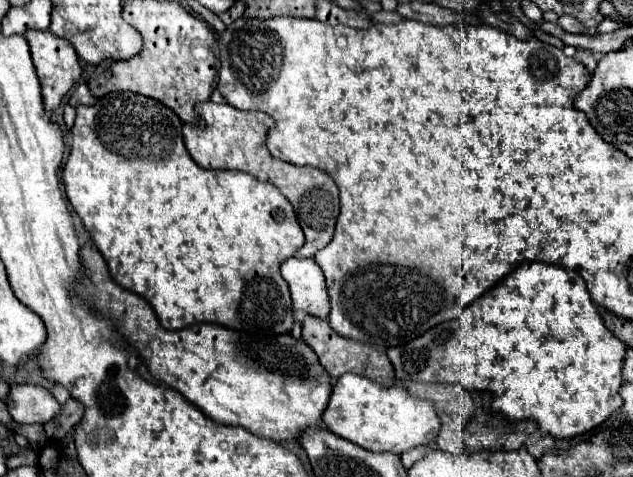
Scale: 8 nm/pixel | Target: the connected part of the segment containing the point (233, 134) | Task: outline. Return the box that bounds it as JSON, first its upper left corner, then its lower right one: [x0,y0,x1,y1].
[182,101,340,257]

